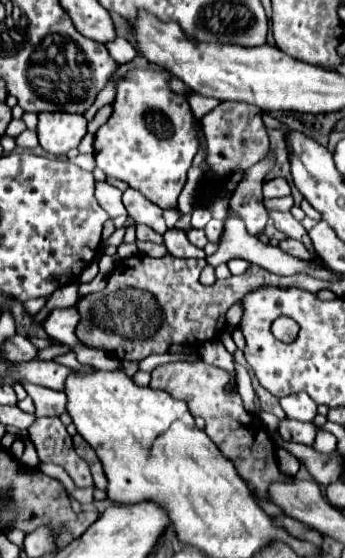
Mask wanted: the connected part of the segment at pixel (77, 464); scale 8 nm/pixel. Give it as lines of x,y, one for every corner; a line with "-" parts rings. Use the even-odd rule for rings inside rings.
37,418
29,430
29,438
37,448
41,462
63,466
79,488
93,484
87,462
83,462
73,450
71,436
67,434
59,418

